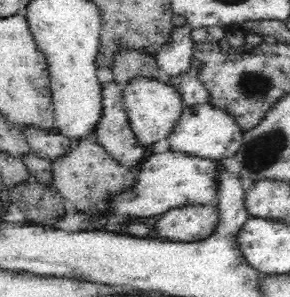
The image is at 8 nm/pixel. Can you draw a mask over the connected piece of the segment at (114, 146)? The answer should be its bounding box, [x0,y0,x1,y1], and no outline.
[94,81,149,167]

